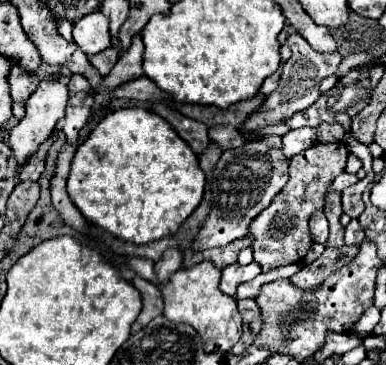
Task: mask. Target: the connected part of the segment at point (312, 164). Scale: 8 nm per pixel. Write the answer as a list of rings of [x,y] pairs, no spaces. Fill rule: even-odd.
[[[316,142],[308,150],[290,158],[290,180],[286,188],[282,188],[278,196],[274,196],[272,204],[252,220],[248,232],[252,236],[250,246],[254,250],[254,262],[258,262],[264,272],[290,262],[300,262],[306,256],[306,252],[312,246],[308,220],[312,212],[324,208],[326,188],[330,180],[346,168],[346,158],[348,148],[342,142],[334,144]]]

